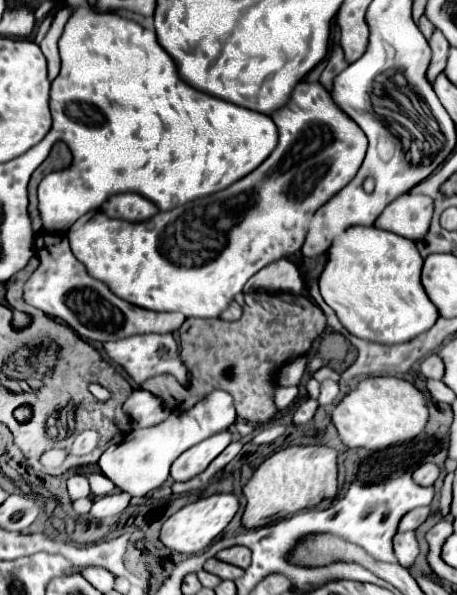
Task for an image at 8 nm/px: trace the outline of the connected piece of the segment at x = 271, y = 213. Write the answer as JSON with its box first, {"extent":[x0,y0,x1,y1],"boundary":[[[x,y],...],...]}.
{"extent":[68,83,366,317],"boundary":[[[300,83],[292,93],[292,101],[278,109],[272,121],[280,131],[278,147],[252,173],[214,195],[190,201],[166,213],[156,213],[142,223],[112,219],[106,217],[104,211],[90,211],[68,229],[74,257],[92,277],[104,281],[118,297],[138,307],[150,311],[180,311],[186,317],[218,317],[258,269],[282,257],[290,257],[302,247],[314,213],[356,177],[366,157],[366,135],[356,121],[336,105],[322,83]]]}

